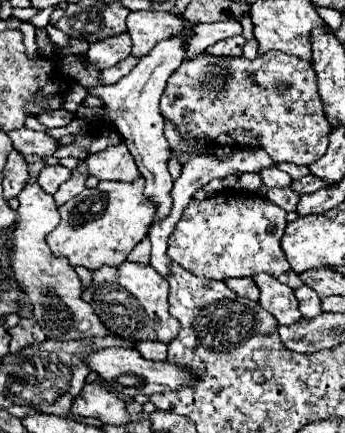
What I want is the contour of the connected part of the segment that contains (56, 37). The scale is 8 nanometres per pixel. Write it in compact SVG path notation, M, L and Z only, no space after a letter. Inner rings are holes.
M49 23L44 29L47 31L50 40L54 44L57 44L61 47L65 47L69 44L70 37L59 30L55 24Z

